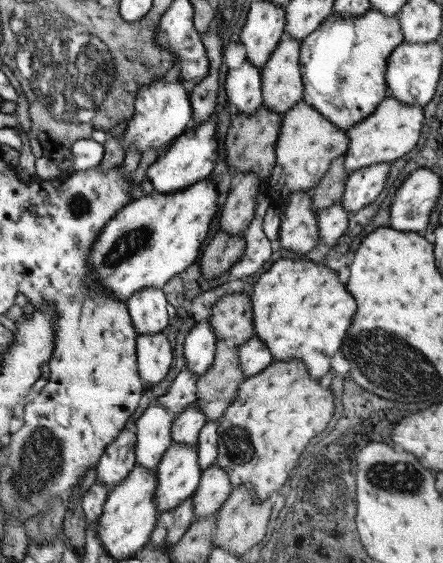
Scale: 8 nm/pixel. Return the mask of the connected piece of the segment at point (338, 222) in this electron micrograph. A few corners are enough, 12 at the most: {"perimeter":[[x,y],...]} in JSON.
{"perimeter":[[339,202],[316,214],[318,240],[328,246],[346,232]]}

